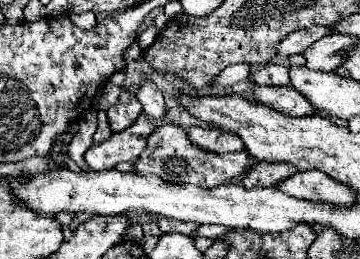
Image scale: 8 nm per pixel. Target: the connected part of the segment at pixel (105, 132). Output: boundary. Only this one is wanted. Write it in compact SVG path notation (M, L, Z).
M98 111L98 129L93 135L93 144L102 143L104 139L108 139L111 135L110 121L106 117L106 111Z

